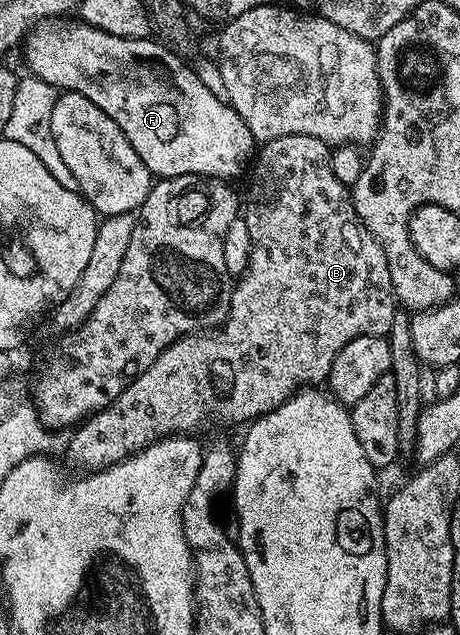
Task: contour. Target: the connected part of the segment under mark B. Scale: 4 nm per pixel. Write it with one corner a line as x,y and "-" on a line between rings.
286,135
269,139
258,148
253,159
255,172
251,175
251,192
245,195
245,218
249,227
249,236
253,241
251,259
248,261
246,274
234,284
227,319
221,324
221,329
212,330
210,333
187,335
173,345
169,345
163,350
161,357
157,357
157,361
153,361
153,365
149,365
149,369
145,369
145,373
141,373
136,379
133,379
131,384
108,407
102,407
95,414
88,415
74,428
75,436
69,439
69,447
71,443
71,455
83,466
83,469
92,472
104,467
112,467
122,459
129,459
138,451
144,451
156,439
190,436
207,418
220,419
223,423
250,424
259,416
268,415
273,409
277,409
296,391
326,384
327,374
333,369
333,361
337,361
337,353
341,353
341,349
345,349
345,345
349,341
362,335
385,337
389,334
397,310
395,290
389,273
389,261
385,259
383,246
356,213
355,200
348,184
343,183
337,177
337,173
333,173
331,153
332,148
328,143
317,137
305,137
304,135

